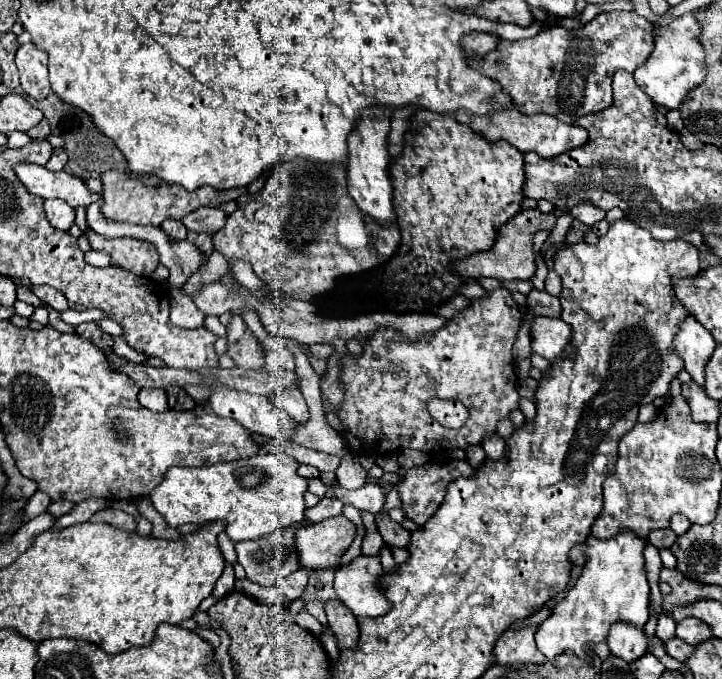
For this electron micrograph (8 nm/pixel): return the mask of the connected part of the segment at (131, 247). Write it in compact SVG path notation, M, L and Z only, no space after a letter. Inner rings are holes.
M91 228L85 232L93 250L105 250L113 258L113 266L129 270L139 276L151 276L159 264L159 256L155 254L155 246L151 242L133 240L133 238L103 238Z

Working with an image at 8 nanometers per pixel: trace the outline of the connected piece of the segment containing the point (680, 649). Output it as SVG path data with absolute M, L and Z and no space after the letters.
M671 638L671 640L665 642L665 652L669 656L681 660L681 662L685 662L685 658L687 658L687 654L691 654L691 650L693 648L689 644L685 644L685 642L679 642L679 638Z

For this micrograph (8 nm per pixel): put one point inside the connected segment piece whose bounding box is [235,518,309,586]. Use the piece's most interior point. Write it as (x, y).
(276, 555)

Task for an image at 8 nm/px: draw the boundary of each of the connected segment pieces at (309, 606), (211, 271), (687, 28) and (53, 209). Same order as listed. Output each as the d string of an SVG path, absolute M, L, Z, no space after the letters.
M311 601L305 605L307 611L320 621L323 628L328 627L327 616L324 610L324 605L319 601Z
M215 250L215 252L209 256L207 264L205 264L197 274L193 274L193 276L189 278L189 282L183 286L183 290L191 296L191 294L193 294L193 292L203 284L203 282L219 280L227 270L229 270L229 264L227 264L225 256Z
M691 12L673 20L669 26L657 32L655 50L651 58L633 74L637 86L653 100L653 104L665 108L677 108L683 102L683 98L689 94L689 90L693 90L703 82L705 54L695 38L697 34L699 34L699 24Z
M45 200L45 214L51 226L67 232L75 224L75 210L59 200Z

